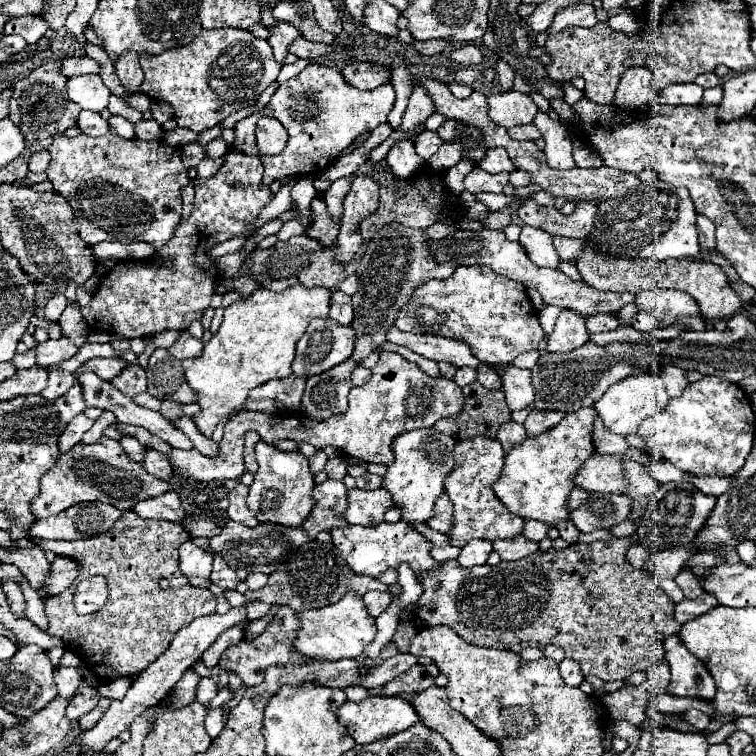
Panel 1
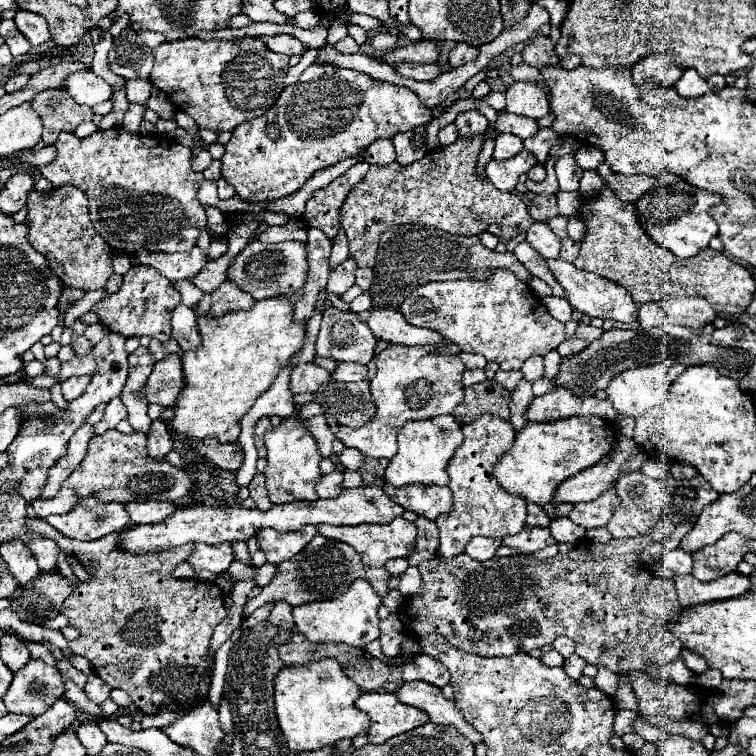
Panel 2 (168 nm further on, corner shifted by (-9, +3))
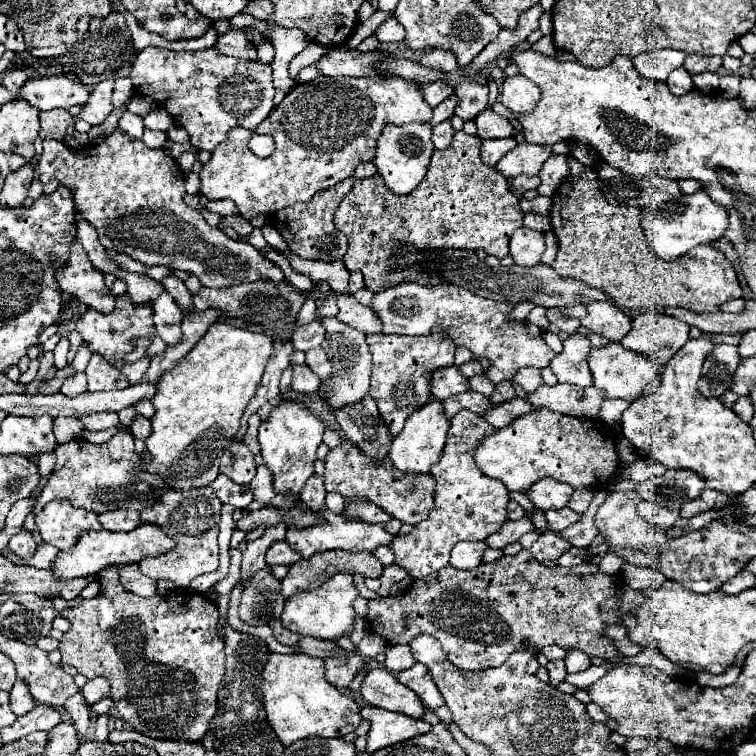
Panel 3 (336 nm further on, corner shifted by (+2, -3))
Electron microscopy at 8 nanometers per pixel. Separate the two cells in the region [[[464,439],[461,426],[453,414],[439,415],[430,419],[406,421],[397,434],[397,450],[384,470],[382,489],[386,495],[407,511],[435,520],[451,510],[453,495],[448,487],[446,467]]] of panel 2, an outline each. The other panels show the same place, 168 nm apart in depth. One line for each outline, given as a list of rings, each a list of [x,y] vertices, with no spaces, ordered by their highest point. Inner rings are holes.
[[[453,414],[439,415],[430,419],[406,421],[397,434],[397,450],[384,470],[384,480],[394,487],[412,483],[428,486],[448,486],[449,475],[446,467],[464,439],[461,426]]]
[[[383,480],[382,489],[386,495],[407,511],[418,516],[435,520],[451,510],[453,495],[448,486],[428,486],[412,483],[402,487],[394,487]]]

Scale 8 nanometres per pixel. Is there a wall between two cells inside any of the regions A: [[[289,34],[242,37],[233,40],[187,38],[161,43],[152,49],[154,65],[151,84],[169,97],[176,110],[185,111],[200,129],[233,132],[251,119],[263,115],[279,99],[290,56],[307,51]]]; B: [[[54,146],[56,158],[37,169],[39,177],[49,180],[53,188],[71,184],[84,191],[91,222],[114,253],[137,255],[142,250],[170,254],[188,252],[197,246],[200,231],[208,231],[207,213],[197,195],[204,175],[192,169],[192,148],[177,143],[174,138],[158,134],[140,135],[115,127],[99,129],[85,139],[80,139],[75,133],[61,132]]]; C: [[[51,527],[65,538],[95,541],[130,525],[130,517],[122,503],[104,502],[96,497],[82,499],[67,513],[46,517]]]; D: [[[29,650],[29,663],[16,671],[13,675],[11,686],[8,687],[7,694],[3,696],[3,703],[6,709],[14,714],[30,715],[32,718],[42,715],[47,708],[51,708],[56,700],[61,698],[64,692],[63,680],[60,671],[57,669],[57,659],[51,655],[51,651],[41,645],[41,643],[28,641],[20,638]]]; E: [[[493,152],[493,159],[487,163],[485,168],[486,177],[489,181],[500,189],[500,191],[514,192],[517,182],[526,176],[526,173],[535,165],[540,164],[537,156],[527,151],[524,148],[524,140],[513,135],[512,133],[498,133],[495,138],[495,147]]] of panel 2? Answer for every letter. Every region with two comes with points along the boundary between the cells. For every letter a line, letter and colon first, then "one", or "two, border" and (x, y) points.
A: two, border (260, 36), (259, 38), (269, 49), (289, 56)
B: one
C: one
D: two, border (32, 658), (40, 658), (56, 668)
E: two, border (523, 149), (505, 159), (493, 158)

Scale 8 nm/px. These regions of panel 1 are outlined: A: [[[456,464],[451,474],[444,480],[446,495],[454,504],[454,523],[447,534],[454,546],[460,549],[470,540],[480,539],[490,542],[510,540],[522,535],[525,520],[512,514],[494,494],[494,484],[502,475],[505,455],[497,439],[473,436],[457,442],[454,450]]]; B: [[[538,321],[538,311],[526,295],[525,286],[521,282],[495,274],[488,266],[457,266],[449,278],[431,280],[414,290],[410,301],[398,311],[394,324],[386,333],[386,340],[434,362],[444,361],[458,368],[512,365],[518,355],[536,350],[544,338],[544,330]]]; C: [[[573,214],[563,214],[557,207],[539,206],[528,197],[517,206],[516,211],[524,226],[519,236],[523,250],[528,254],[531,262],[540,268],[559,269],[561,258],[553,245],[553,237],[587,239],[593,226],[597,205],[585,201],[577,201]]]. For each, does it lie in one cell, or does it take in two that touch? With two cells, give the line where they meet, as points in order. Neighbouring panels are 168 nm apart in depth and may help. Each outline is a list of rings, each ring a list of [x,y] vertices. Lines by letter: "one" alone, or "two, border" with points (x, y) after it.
A: one
B: two, border (393, 325), (402, 331), (432, 333), (461, 340), (480, 362), (487, 364)
C: two, border (524, 225), (532, 225), (543, 229), (552, 237)

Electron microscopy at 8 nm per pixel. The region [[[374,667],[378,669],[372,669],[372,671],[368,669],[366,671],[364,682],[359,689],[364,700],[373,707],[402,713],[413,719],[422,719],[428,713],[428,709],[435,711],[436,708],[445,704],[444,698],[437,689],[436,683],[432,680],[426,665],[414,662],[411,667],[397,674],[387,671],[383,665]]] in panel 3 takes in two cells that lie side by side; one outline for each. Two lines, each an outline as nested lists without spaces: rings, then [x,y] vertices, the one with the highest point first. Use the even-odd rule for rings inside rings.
[[[414,662],[408,669],[395,674],[395,677],[402,685],[406,685],[408,689],[414,691],[422,703],[426,705],[426,708],[435,711],[436,708],[445,704],[444,698],[432,680],[426,665]]]
[[[383,665],[374,667],[378,669],[366,671],[359,689],[364,700],[373,707],[402,713],[413,719],[422,719],[428,713],[428,708],[420,697],[406,685],[402,685],[395,674],[387,671]]]

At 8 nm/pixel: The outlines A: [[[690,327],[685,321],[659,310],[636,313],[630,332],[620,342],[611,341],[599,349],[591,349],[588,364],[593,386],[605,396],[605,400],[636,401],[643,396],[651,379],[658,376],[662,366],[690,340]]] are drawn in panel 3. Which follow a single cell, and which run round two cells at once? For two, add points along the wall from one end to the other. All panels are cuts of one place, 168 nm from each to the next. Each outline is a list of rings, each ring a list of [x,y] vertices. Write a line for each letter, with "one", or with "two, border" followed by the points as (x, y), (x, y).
A: two, border (618, 342), (629, 350), (644, 353), (661, 367)

